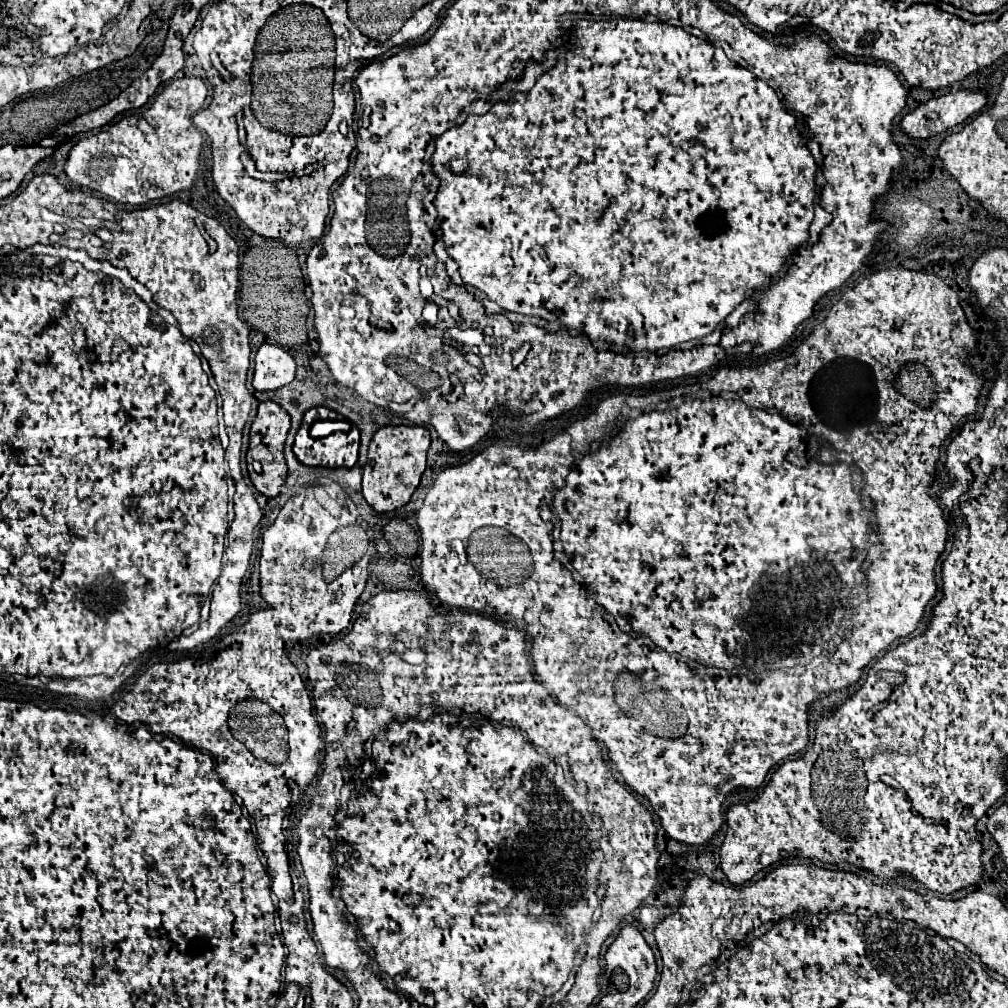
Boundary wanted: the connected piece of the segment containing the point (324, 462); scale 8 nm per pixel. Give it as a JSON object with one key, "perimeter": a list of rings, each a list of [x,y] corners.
{"perimeter":[[[318,408],[308,410],[306,412],[303,425],[298,430],[292,446],[292,450],[297,459],[304,465],[324,468],[351,468],[356,464],[358,459],[358,445],[360,445],[360,431],[355,426],[348,433],[336,432],[325,438],[313,439],[309,435],[309,428],[314,422],[310,418],[310,411],[315,411]]]}

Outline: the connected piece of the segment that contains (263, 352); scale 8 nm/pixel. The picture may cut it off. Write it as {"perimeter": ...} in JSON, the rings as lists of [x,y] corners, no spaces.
{"perimeter":[[[264,343],[256,353],[256,371],[252,387],[256,391],[274,391],[294,381],[296,361],[278,345]]]}

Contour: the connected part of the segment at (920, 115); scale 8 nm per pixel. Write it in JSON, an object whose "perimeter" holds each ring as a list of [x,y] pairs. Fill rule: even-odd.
{"perimeter":[[[954,91],[942,97],[934,97],[924,105],[918,105],[900,121],[900,129],[910,139],[928,139],[964,123],[984,105],[984,91]]]}

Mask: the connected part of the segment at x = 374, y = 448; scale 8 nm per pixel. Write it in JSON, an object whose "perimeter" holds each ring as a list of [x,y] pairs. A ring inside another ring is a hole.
{"perimeter":[[[382,427],[370,441],[368,463],[364,467],[362,495],[374,511],[394,511],[406,505],[420,483],[426,469],[426,453],[430,447],[430,433],[424,427]]]}

